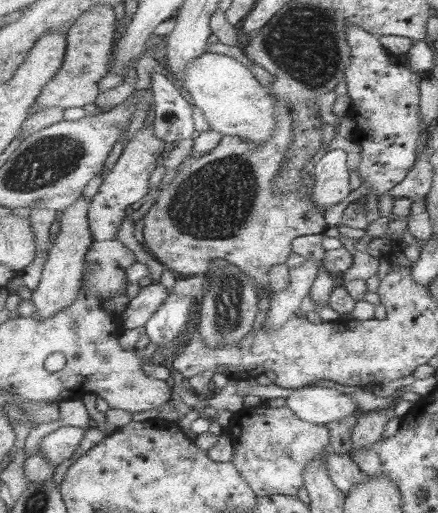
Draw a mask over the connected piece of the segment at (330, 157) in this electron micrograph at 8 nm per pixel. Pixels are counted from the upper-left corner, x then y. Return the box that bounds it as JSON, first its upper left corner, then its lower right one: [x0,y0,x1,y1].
[311,150,351,211]

